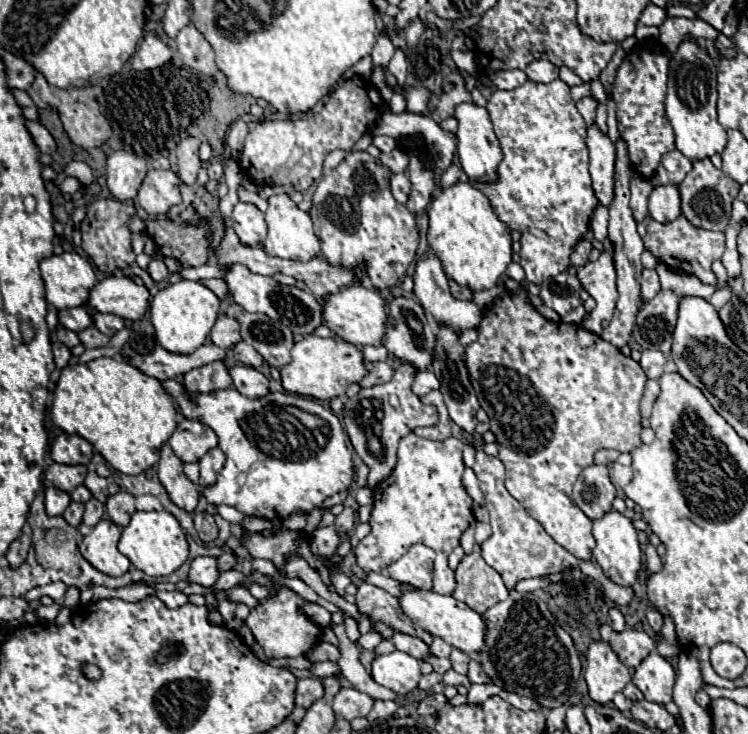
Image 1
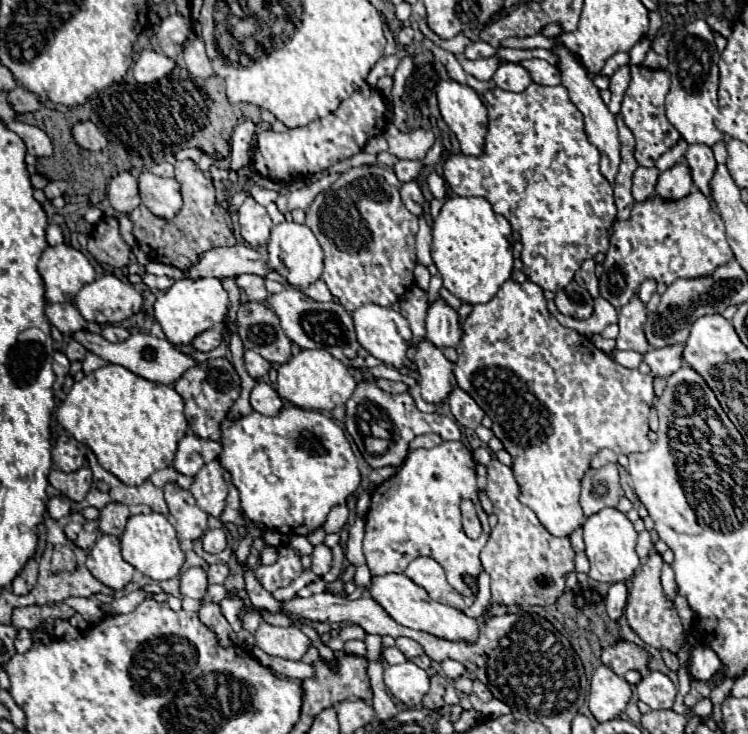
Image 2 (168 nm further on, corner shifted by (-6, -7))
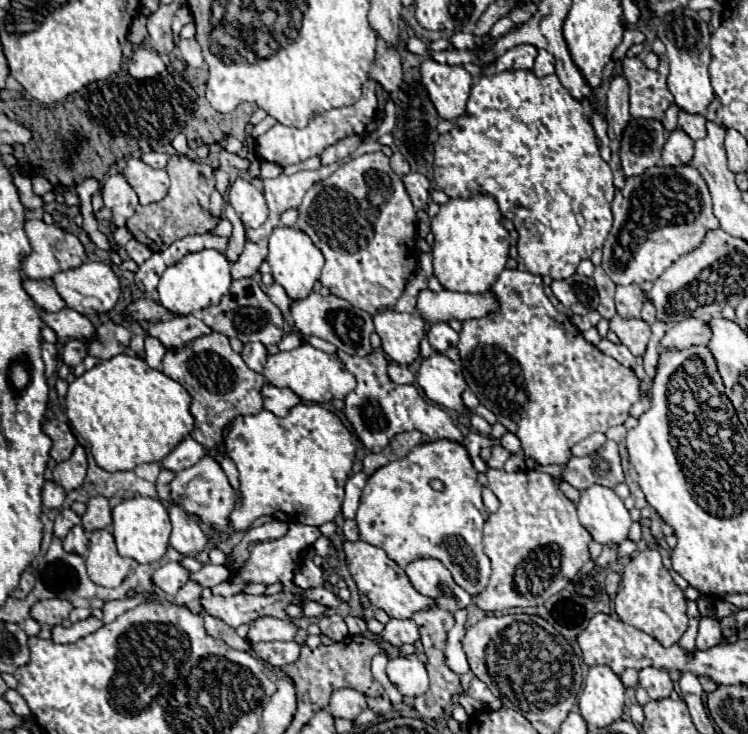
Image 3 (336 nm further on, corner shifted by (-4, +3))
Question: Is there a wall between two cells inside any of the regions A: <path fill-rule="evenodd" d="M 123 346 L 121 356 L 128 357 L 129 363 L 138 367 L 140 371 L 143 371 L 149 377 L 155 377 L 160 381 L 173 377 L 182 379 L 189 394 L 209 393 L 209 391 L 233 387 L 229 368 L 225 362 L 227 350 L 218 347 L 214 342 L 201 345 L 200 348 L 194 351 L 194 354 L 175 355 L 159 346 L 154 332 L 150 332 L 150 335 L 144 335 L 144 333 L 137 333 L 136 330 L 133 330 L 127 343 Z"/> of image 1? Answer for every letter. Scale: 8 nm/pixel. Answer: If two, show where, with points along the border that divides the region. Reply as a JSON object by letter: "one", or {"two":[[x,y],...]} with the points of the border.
{"A":{"two":[[224,362],[213,361],[192,368],[182,378]]}}

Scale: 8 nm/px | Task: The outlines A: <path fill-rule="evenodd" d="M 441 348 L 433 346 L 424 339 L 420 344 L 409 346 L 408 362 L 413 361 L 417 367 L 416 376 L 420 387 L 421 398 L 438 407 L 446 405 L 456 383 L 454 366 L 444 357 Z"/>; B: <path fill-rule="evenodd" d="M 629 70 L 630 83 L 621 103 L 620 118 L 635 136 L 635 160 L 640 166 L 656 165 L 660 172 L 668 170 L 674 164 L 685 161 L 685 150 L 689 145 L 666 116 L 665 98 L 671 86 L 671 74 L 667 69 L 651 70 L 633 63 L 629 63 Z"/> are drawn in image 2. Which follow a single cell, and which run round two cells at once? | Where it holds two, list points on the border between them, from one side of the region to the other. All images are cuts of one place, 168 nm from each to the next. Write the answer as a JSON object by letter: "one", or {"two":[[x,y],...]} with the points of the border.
{"A":"one","B":{"two":[[681,137],[655,161],[655,164]]}}

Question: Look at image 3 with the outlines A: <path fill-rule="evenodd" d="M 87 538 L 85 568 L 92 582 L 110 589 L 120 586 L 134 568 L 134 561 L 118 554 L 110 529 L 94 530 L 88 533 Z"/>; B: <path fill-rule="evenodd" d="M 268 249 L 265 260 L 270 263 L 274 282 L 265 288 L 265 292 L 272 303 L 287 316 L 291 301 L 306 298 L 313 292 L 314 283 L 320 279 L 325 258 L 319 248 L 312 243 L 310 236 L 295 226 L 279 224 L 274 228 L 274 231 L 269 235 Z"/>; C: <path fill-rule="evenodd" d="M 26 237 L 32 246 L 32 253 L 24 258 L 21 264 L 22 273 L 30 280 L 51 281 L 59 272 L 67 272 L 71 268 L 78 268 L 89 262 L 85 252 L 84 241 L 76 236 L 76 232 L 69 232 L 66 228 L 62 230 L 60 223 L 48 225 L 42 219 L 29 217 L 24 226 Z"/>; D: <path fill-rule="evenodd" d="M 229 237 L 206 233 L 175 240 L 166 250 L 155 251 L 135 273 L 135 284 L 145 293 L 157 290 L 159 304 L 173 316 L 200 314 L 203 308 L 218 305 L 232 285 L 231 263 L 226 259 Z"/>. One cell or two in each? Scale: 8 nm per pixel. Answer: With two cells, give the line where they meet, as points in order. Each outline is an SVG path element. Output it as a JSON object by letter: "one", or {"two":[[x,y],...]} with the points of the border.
{"A":"one","B":{"two":[[274,281],[283,288],[285,294],[291,300]]},"C":"one","D":{"two":[[224,254],[213,248],[202,248],[199,251],[186,253],[159,276],[157,289]]}}

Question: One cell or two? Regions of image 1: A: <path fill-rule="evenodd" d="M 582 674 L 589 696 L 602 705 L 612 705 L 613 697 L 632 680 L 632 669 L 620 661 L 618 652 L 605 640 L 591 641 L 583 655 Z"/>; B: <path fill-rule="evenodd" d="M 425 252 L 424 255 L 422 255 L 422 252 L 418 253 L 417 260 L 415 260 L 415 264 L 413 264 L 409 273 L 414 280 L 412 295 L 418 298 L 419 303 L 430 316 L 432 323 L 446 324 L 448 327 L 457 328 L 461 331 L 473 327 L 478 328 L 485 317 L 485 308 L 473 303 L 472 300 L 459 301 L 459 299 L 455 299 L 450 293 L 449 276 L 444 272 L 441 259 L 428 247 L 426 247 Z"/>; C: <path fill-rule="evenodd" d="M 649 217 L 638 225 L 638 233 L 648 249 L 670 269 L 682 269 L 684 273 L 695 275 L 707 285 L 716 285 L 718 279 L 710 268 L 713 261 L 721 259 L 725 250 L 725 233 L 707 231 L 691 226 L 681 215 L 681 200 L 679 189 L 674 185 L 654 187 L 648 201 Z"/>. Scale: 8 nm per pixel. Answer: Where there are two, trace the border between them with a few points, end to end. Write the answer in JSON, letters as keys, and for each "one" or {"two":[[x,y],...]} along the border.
{"A":"one","B":"one","C":{"two":[[680,213],[673,221],[665,223],[655,221],[649,216]]}}

